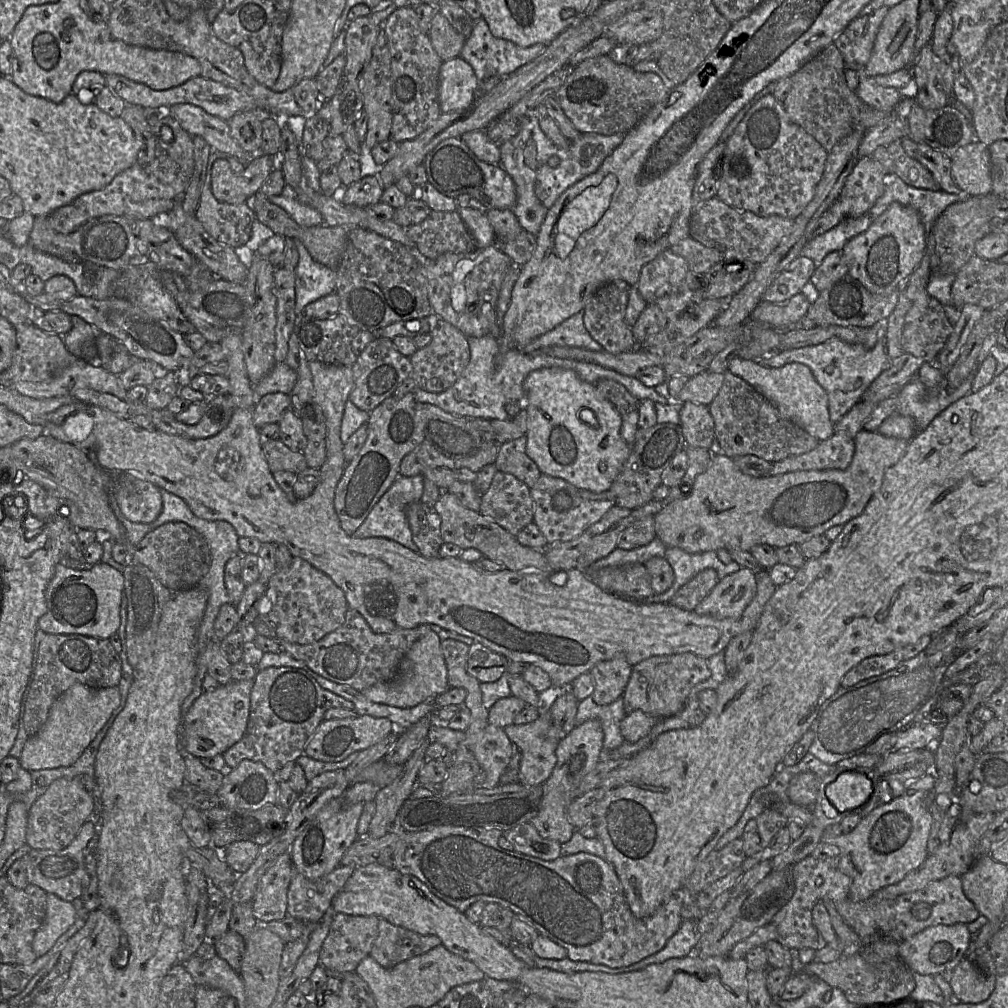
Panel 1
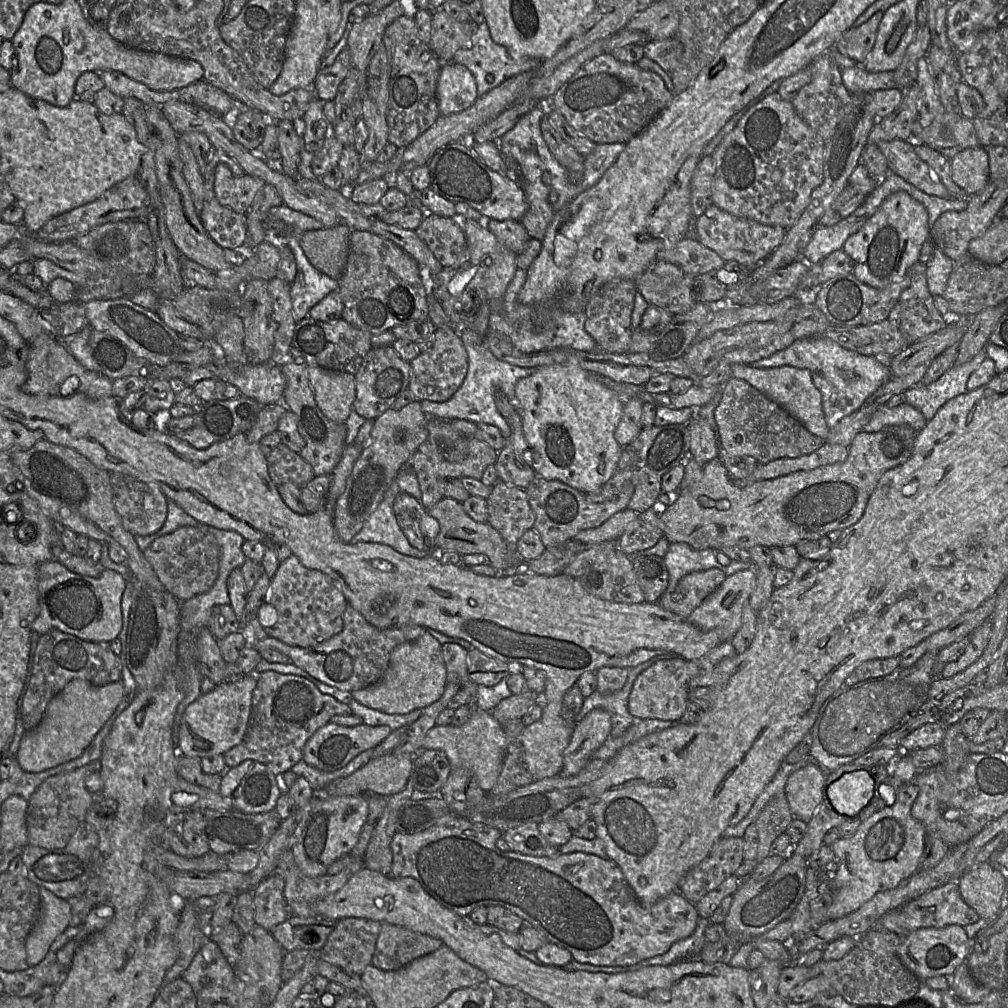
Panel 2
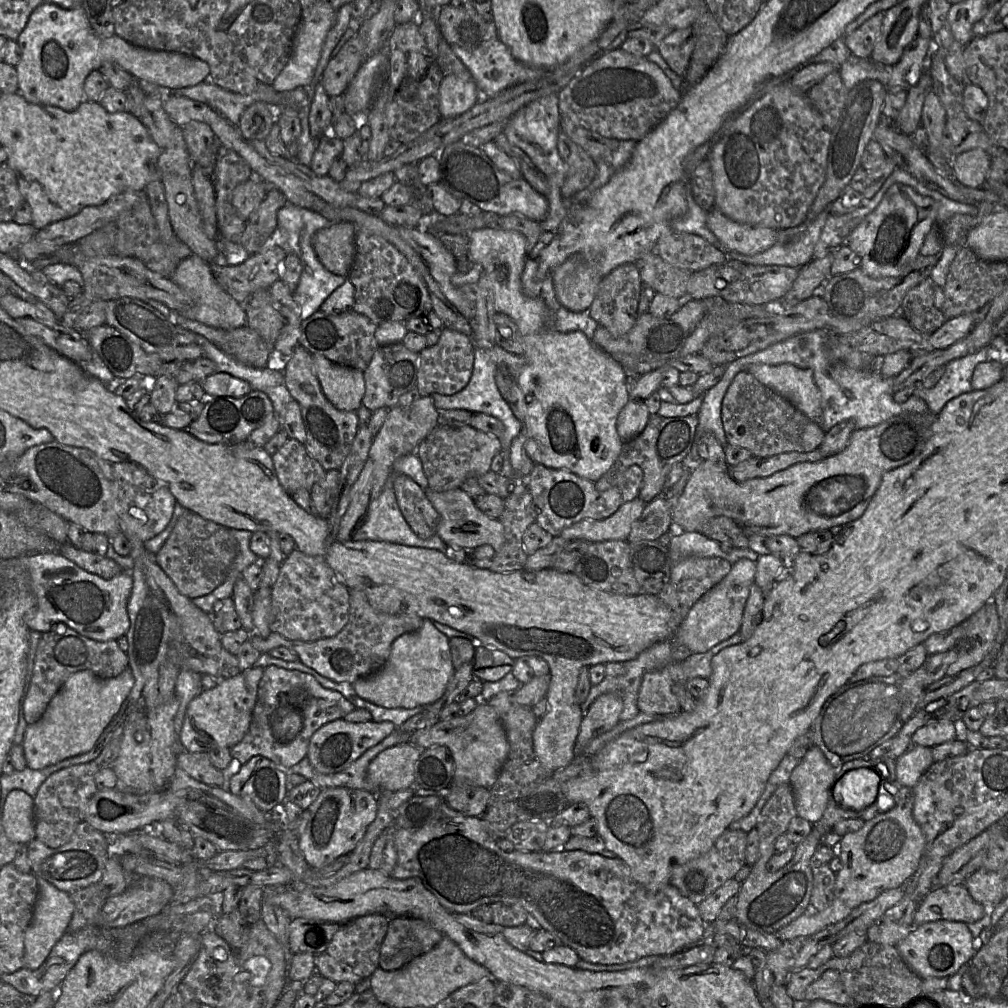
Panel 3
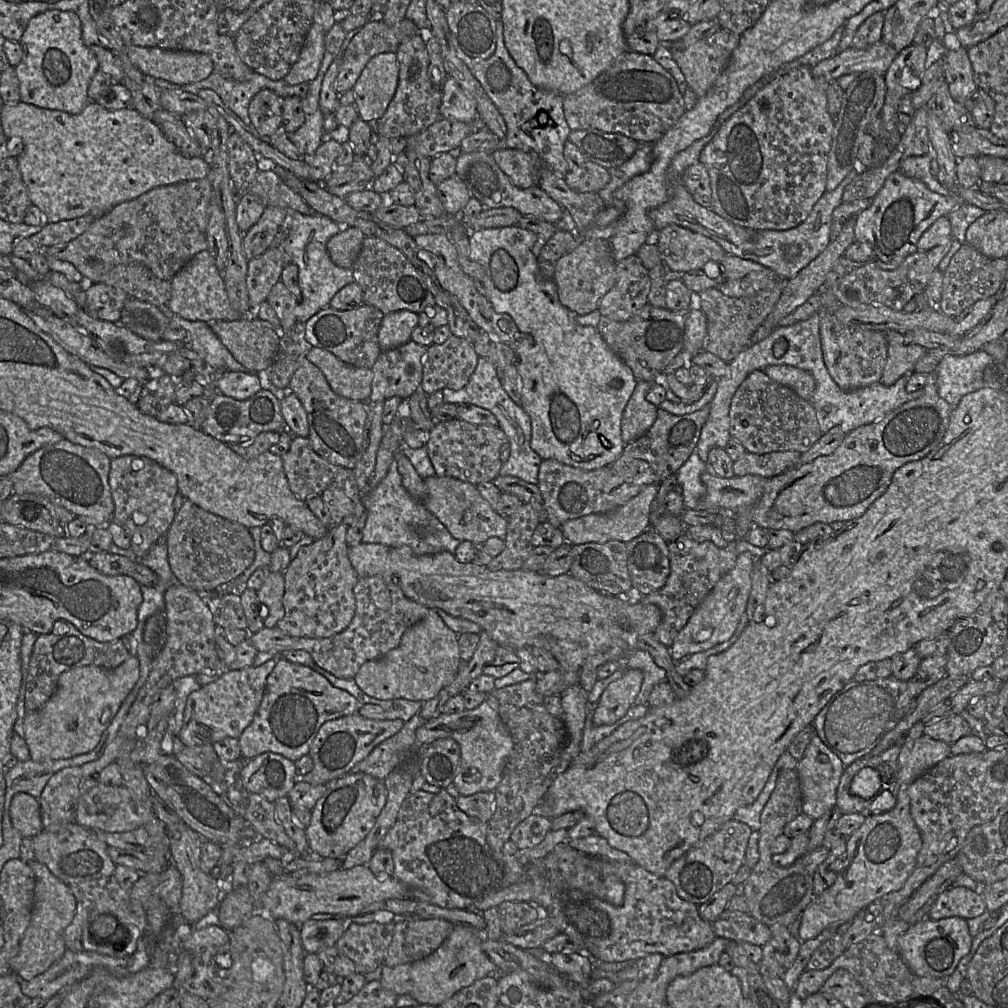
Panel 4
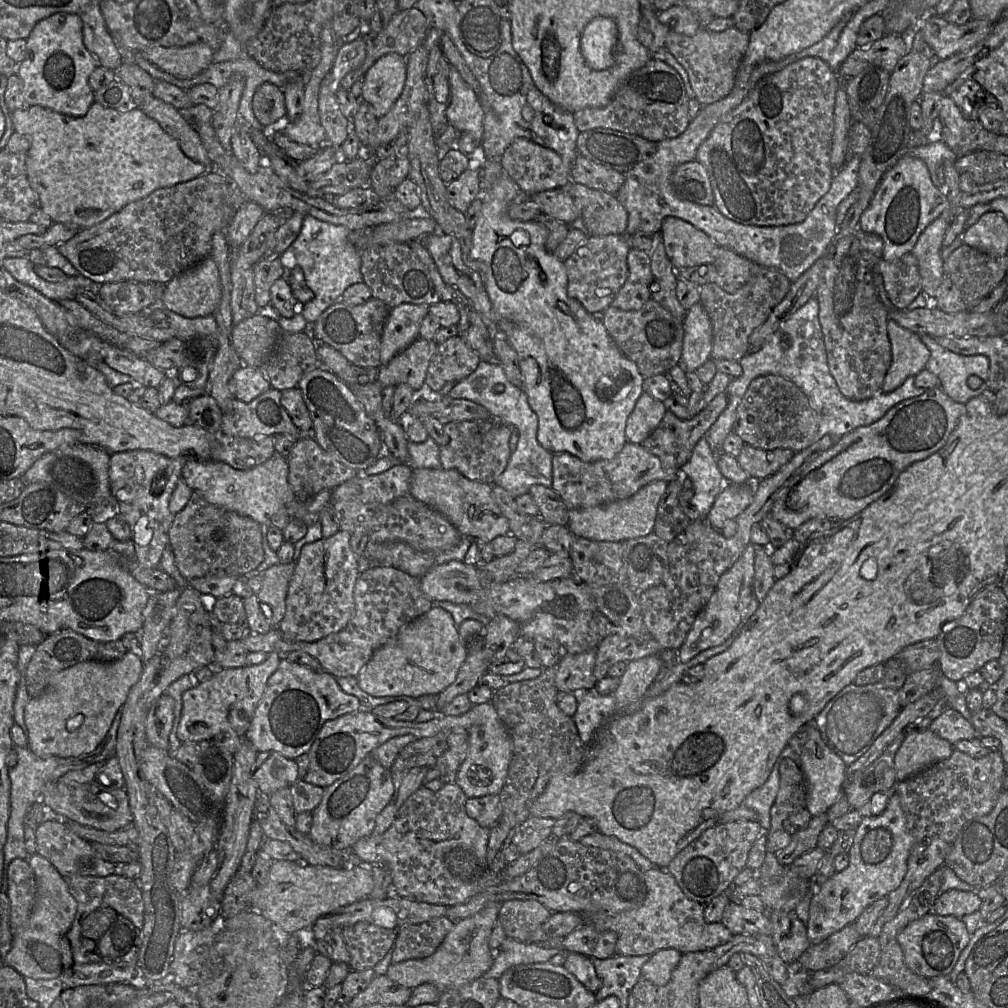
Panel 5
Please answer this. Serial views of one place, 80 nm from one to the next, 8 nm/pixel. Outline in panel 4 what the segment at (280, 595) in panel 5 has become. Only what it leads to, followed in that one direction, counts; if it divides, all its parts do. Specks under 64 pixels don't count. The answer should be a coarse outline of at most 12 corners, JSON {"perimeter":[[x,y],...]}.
{"perimeter":[[268,572],[256,591],[265,628],[284,617],[283,572]]}

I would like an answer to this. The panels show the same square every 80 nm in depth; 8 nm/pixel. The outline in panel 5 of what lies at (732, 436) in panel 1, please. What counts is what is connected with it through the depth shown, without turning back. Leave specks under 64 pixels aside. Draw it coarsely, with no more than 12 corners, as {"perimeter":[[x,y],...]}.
{"perimeter":[[752,380],[732,431],[763,450],[800,452],[818,416],[793,382]]}

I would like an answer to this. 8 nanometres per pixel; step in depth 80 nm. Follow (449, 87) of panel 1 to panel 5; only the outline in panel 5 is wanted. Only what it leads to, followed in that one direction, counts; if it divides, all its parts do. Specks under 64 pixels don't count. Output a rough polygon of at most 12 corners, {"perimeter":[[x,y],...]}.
{"perimeter":[[454,67],[448,123],[481,141],[484,110]]}

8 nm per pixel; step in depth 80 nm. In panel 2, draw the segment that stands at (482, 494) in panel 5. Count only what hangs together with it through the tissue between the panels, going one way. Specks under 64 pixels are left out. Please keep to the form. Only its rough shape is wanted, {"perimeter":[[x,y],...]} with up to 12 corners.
{"perimeter":[[444,496],[430,509],[440,549],[484,553],[498,572],[526,562],[488,521]]}

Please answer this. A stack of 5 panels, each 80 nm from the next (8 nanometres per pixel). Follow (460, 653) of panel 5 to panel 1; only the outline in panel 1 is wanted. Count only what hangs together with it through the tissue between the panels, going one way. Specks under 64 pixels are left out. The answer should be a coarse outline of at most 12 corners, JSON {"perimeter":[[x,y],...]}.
{"perimeter":[[438,635],[405,654],[397,675],[361,693],[399,708],[449,689]]}

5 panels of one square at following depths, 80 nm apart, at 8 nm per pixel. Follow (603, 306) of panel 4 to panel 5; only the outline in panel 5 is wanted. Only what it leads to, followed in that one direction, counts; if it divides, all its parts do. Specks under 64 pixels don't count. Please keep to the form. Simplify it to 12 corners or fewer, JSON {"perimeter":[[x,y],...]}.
{"perimeter":[[630,248],[628,278],[611,306],[637,311],[651,299],[651,258]]}

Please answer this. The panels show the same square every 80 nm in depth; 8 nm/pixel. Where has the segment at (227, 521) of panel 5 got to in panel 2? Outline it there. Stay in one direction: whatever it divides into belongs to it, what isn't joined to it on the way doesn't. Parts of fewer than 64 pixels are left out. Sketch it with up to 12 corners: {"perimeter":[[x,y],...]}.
{"perimeter":[[181,526],[143,553],[179,601],[208,592],[220,547]]}

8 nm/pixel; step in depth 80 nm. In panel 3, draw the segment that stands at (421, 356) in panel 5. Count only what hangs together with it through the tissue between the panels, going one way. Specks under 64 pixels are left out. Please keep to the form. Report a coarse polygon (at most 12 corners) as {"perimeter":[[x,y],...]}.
{"perimeter":[[378,347],[362,406],[396,406],[416,387],[419,353]]}

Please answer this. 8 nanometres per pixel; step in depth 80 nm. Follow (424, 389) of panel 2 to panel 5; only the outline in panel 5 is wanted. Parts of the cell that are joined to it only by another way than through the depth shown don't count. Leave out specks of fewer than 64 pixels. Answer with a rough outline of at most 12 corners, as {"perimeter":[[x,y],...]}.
{"perimeter":[[456,335],[438,344],[424,383],[440,391],[481,358]]}

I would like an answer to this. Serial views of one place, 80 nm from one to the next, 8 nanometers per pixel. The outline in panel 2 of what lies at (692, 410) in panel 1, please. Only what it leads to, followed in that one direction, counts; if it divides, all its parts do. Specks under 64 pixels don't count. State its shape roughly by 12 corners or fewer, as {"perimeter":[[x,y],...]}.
{"perimeter":[[695,415],[687,422],[690,457],[702,465],[719,457],[715,432]]}

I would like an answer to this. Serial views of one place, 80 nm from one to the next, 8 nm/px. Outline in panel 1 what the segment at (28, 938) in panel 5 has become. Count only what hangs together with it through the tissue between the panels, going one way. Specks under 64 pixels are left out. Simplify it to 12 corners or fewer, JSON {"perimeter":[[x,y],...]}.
{"perimeter":[[47,893],[46,916],[32,941],[47,953],[77,920],[72,902]]}

